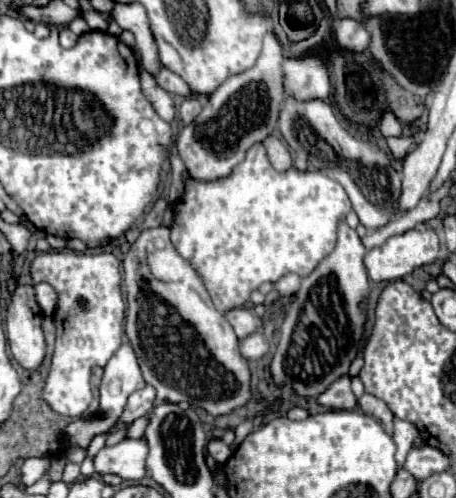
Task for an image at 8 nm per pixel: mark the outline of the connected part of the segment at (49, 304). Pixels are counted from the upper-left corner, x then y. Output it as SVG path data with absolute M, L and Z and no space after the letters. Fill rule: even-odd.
M35 284L37 292L37 304L41 306L45 316L51 316L57 308L57 292L49 284Z

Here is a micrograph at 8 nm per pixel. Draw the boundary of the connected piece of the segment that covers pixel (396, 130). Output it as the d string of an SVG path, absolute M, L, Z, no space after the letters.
M385 112L385 114L383 114L381 124L379 124L379 130L381 130L381 134L383 134L385 138L389 138L389 136L401 136L401 132L403 132L401 124L395 120L395 116L393 116L391 112Z

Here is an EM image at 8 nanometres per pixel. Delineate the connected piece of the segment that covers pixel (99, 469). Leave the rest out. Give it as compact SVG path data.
M125 438L121 440L119 444L115 446L105 446L101 448L95 456L93 456L93 466L95 466L95 472L99 476L111 472L111 474L117 474L121 476L123 480L141 480L145 474L147 474L147 466L145 466L145 460L147 460L147 454L149 454L149 446L145 442L145 438Z

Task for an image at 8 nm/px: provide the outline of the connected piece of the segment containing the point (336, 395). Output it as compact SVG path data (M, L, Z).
M347 376L339 378L317 398L317 402L331 410L353 410L357 406L357 398L351 392L351 380Z

